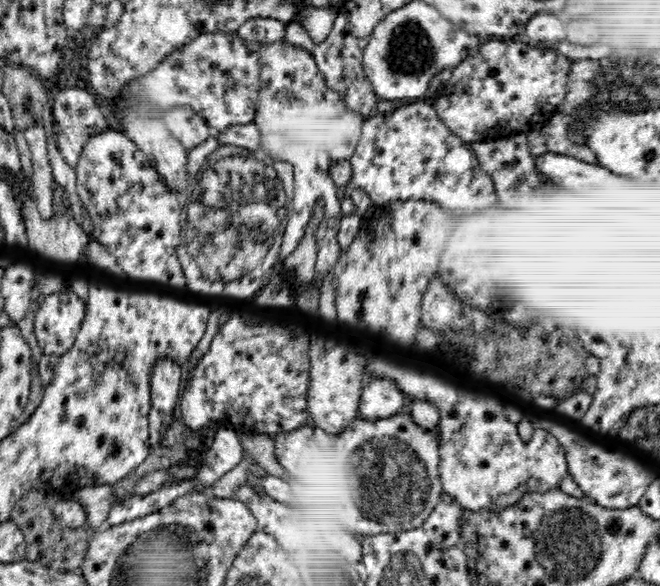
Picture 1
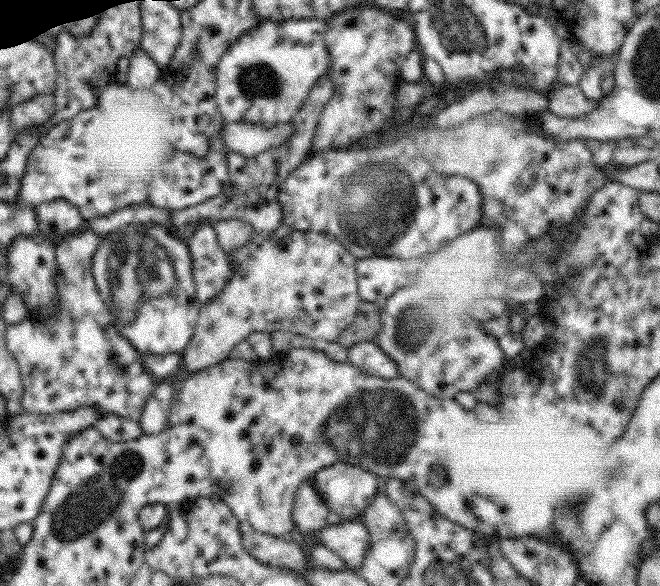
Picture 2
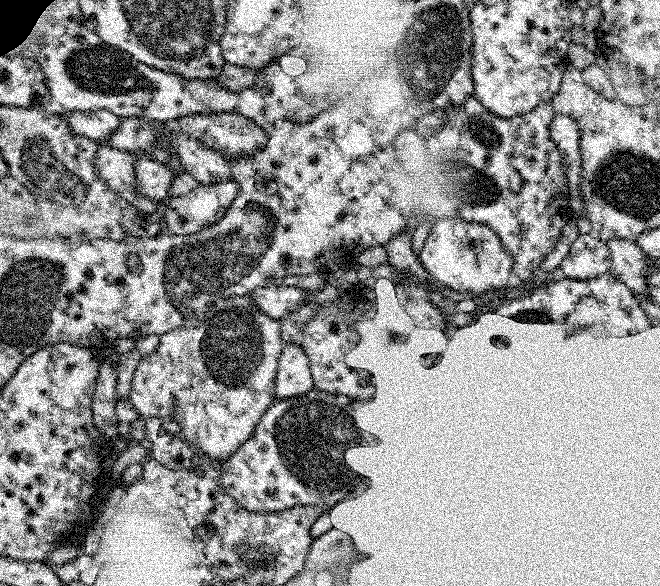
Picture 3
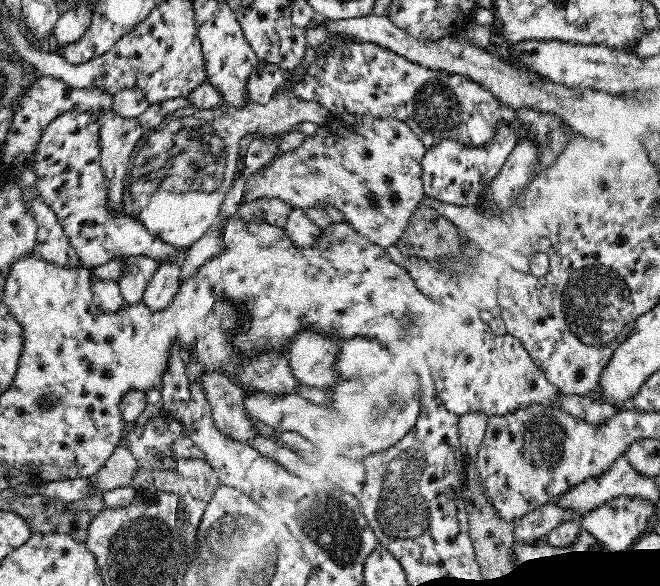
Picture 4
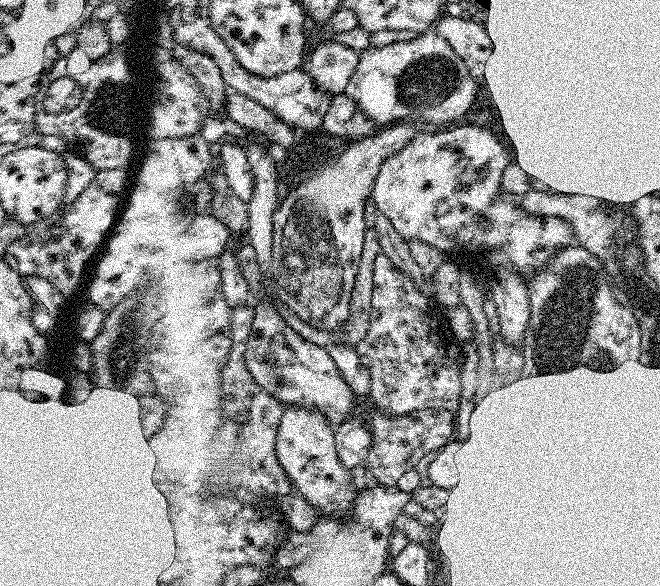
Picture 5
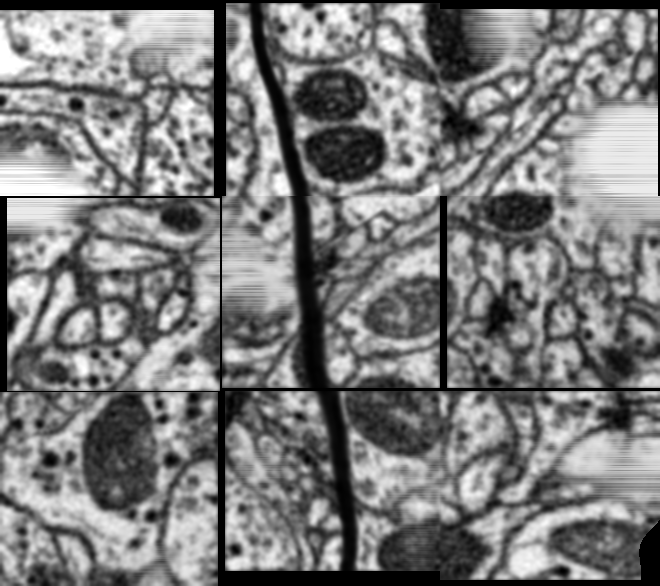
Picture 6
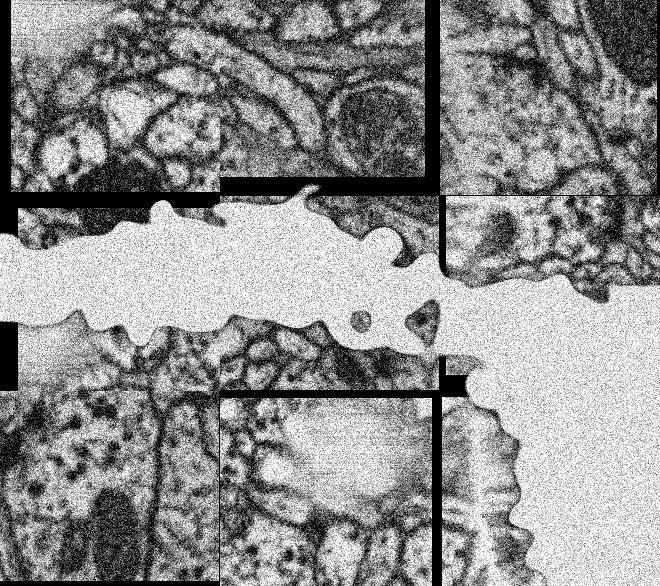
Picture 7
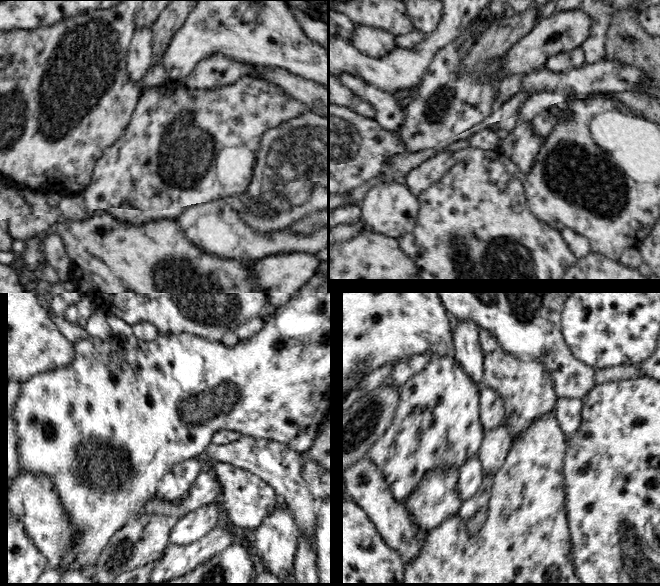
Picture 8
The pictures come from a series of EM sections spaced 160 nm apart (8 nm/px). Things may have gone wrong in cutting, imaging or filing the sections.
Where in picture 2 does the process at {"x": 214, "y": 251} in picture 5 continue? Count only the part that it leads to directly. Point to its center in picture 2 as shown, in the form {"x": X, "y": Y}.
{"x": 147, "y": 276}

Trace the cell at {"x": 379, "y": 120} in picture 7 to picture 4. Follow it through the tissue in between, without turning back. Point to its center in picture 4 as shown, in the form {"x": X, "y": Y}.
{"x": 367, "y": 170}

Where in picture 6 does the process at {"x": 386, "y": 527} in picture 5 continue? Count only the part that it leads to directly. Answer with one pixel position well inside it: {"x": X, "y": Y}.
{"x": 110, "y": 469}

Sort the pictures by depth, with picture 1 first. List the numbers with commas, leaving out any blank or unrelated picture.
1, 4, 2, 3, 6, 8, 7, 5

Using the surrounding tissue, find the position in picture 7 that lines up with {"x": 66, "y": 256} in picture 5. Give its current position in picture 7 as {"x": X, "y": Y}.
{"x": 201, "y": 343}

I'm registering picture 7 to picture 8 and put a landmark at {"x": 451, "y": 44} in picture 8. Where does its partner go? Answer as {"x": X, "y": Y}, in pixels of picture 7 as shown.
{"x": 250, "y": 11}

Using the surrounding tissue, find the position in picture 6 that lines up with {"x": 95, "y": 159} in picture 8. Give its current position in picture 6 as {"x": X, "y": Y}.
{"x": 371, "y": 503}

